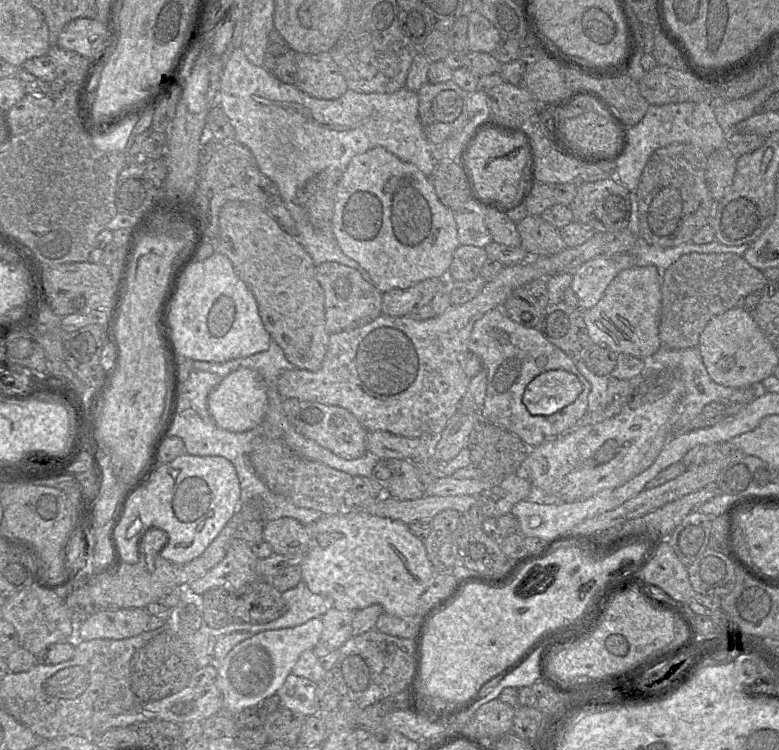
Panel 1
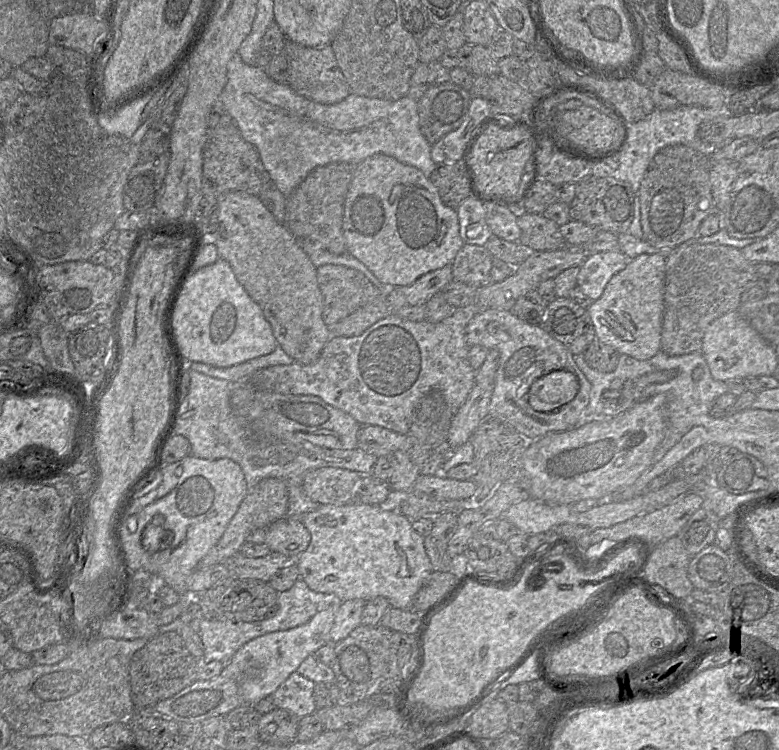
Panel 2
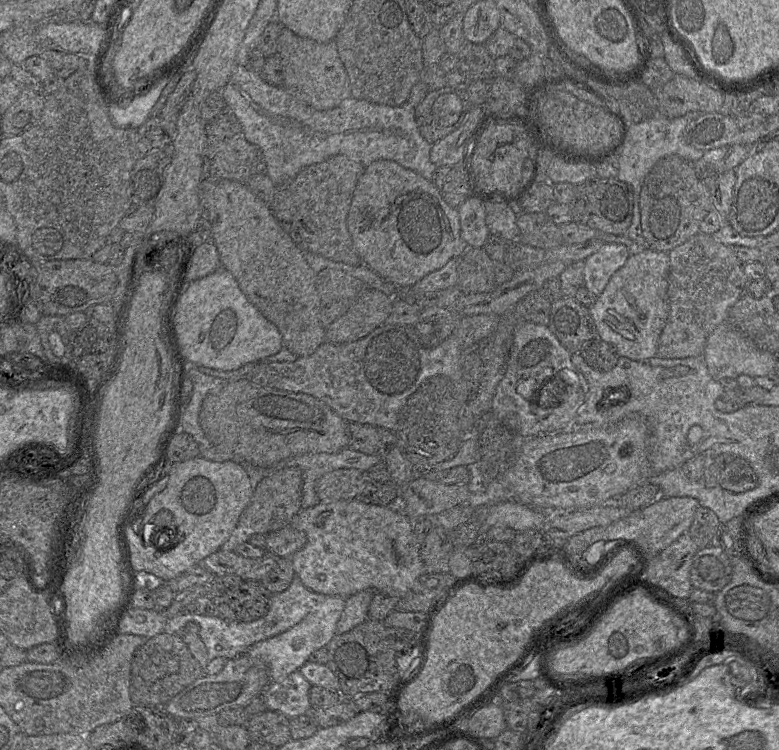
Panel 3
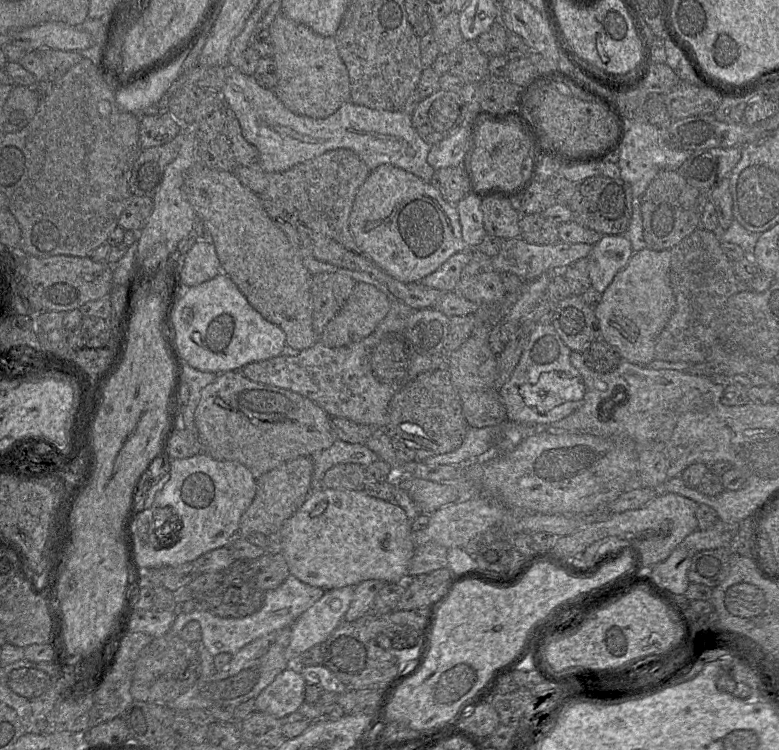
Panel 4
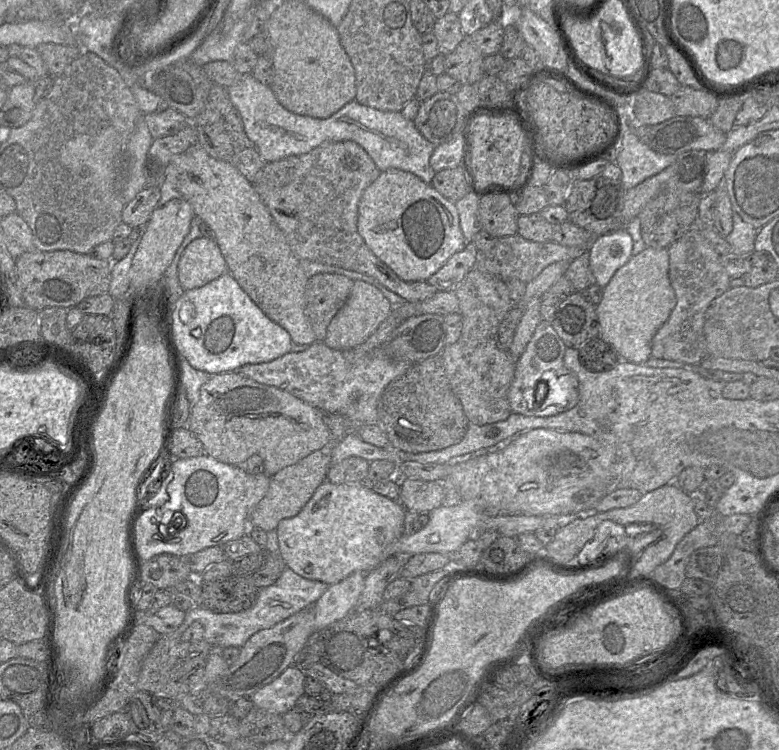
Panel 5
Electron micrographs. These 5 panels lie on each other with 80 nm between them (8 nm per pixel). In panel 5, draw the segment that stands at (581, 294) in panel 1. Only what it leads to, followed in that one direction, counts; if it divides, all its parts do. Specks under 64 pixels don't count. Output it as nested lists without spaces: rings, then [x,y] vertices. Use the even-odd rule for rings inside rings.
[[[625,228],[594,237],[588,246],[588,253],[596,284],[606,287],[615,272],[631,258],[632,249],[632,237]]]

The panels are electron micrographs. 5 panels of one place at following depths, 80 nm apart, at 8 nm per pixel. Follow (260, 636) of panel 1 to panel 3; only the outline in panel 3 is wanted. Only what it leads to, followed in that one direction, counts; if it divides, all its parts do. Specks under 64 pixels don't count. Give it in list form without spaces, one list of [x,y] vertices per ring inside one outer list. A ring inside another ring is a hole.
[[[340,596],[326,597],[325,601],[300,623],[283,633],[255,643],[245,651],[254,663],[260,663],[267,669],[269,681],[280,682],[284,680],[289,674],[299,670],[314,651],[327,646],[332,640],[336,634],[337,622],[345,606],[345,598]]]

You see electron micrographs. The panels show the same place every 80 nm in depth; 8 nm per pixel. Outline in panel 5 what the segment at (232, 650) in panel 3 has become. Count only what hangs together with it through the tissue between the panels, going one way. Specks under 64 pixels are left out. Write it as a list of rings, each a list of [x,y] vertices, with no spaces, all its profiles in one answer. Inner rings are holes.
[[[286,567],[274,584],[260,588],[257,600],[251,608],[239,613],[221,614],[212,612],[202,606],[194,606],[189,611],[186,611],[182,624],[169,636],[180,638],[182,633],[194,621],[198,621],[204,627],[203,639],[214,648],[241,648],[256,632],[271,628],[304,608],[313,606],[327,590],[328,586],[328,584],[318,580],[303,578],[289,567]]]

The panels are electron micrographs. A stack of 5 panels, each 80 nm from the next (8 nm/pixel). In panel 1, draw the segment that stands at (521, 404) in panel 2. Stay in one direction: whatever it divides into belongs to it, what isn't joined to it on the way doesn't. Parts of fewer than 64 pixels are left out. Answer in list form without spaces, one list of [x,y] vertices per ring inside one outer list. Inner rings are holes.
[[[501,308],[488,311],[475,322],[470,335],[468,349],[469,352],[476,354],[480,358],[482,368],[487,372],[486,396],[480,410],[480,419],[517,435],[528,448],[537,447],[551,438],[557,438],[558,435],[574,426],[588,411],[591,384],[578,370],[575,362],[565,352],[550,343],[539,329],[527,328],[512,321],[504,314]],[[557,369],[563,369],[575,374],[583,384],[582,393],[575,402],[555,414],[550,416],[532,415],[523,403],[523,395],[527,385],[541,373]]]

